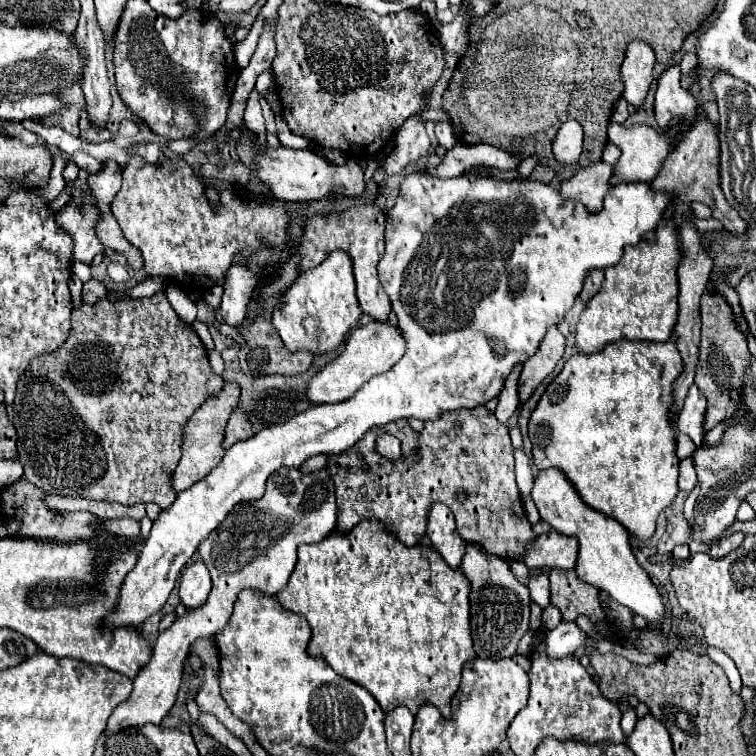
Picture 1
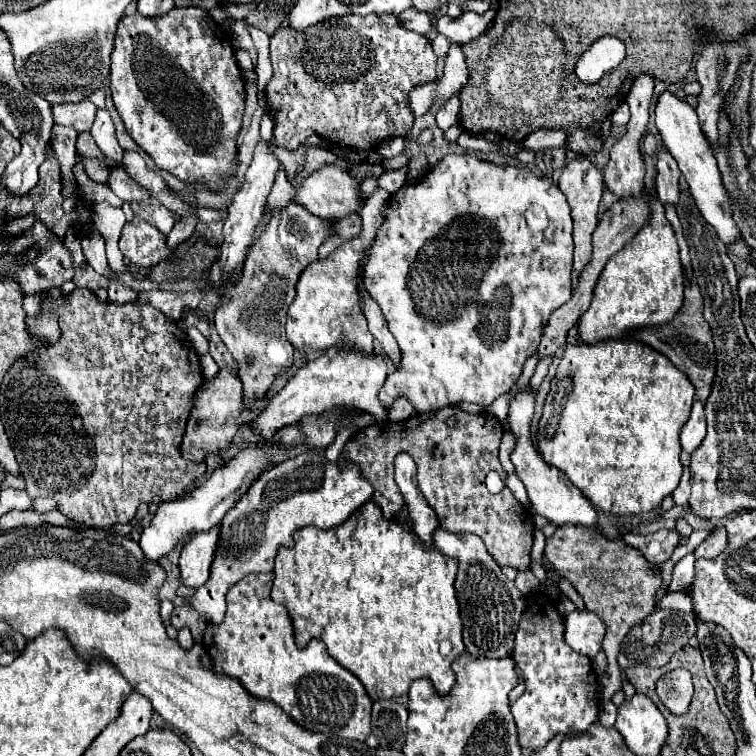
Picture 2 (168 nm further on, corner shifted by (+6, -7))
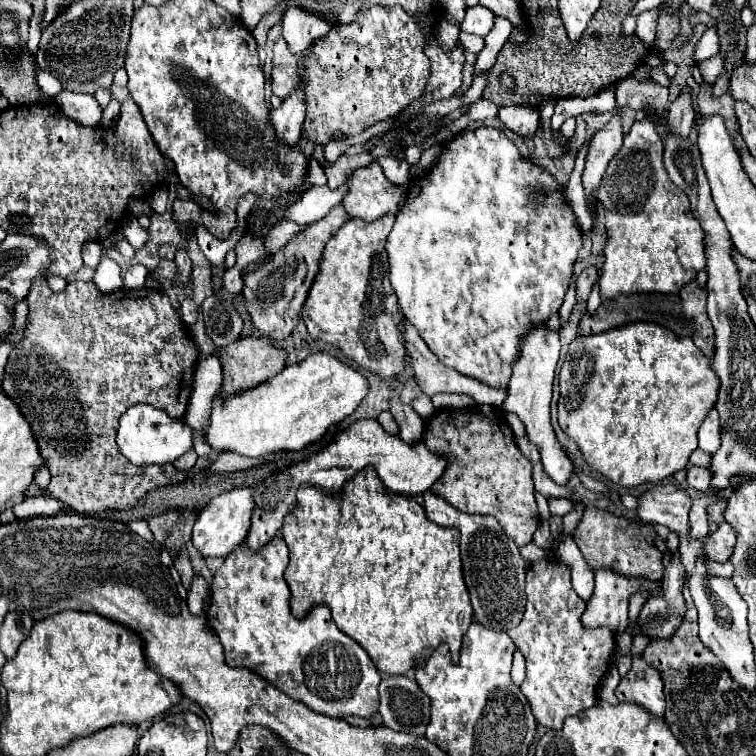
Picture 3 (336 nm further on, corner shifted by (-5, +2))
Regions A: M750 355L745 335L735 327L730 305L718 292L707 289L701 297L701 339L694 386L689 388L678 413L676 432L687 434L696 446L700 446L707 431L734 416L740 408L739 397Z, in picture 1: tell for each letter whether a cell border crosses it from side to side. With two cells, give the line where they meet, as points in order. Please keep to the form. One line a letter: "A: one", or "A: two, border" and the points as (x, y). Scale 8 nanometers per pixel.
A: two, border (694, 386), (704, 394), (706, 399), (704, 414), (704, 429), (706, 431)

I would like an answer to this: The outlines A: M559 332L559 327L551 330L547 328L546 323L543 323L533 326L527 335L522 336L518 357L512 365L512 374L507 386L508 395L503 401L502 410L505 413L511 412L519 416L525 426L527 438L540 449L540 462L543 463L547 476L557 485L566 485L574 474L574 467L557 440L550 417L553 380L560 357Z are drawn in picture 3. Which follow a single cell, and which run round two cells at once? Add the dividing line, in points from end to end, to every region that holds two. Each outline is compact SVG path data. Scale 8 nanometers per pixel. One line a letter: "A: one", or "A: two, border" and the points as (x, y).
A: one

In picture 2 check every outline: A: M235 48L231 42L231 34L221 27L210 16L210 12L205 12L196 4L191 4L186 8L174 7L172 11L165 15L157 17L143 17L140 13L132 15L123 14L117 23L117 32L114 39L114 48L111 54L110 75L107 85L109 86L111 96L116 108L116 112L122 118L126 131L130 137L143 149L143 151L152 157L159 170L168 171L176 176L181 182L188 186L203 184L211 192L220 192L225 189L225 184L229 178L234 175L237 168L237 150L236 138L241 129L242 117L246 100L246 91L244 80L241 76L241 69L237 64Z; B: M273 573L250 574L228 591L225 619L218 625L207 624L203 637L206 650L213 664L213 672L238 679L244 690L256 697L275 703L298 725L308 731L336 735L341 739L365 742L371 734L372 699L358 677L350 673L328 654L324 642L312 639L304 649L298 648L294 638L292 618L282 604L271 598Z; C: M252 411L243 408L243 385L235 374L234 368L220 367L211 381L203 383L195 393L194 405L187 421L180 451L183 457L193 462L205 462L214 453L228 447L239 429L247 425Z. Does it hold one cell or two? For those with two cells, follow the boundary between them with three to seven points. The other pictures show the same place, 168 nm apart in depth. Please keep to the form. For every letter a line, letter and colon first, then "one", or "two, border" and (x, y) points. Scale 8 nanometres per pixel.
A: one
B: one
C: one

